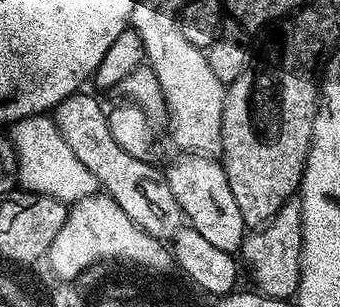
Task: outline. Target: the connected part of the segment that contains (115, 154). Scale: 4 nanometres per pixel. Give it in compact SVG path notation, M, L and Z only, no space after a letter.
M81 90L66 97L54 109L54 119L62 138L71 150L74 150L75 157L94 174L106 195L114 198L114 202L118 202L118 206L122 206L122 210L130 214L137 226L165 242L171 241L172 237L185 227L186 219L182 206L178 204L178 199L174 198L165 173L160 168L156 169L154 163L134 158L118 146L110 132L105 106L103 108L88 90Z

